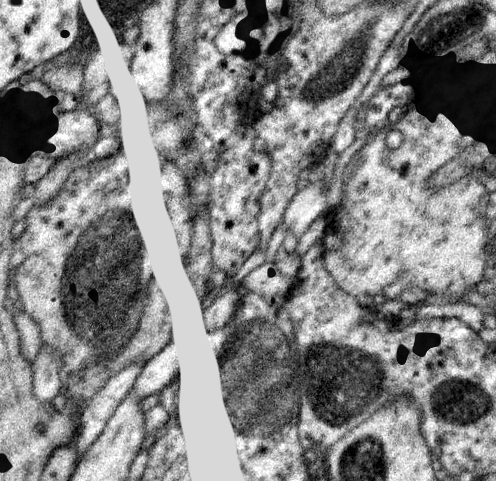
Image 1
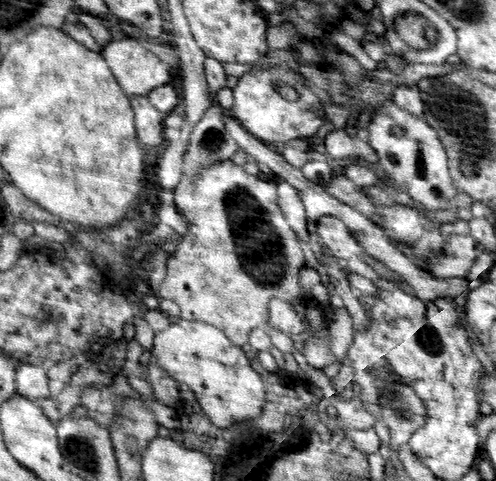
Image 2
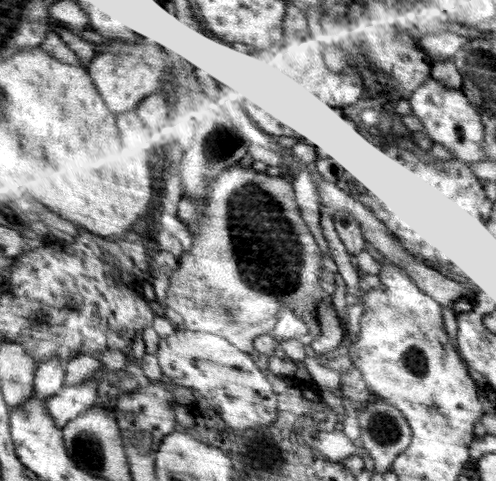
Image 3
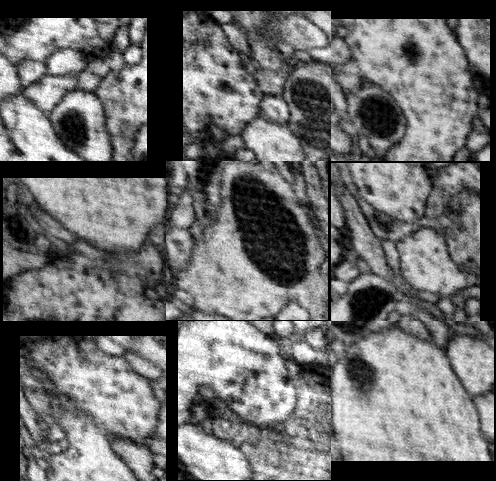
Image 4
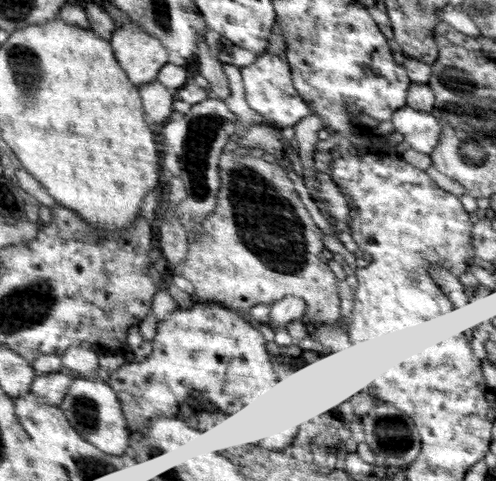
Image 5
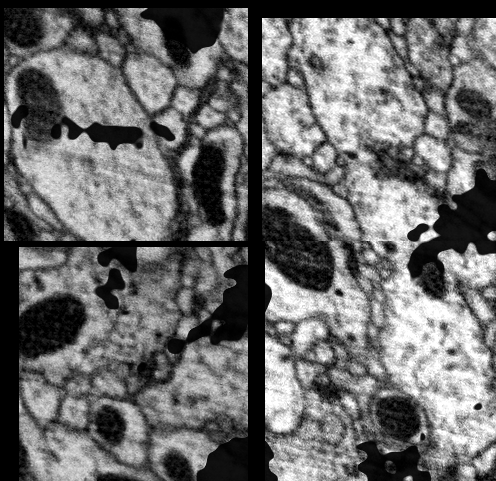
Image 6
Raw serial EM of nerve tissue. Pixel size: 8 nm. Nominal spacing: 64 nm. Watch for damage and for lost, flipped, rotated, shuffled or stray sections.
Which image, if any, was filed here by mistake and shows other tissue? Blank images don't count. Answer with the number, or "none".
1

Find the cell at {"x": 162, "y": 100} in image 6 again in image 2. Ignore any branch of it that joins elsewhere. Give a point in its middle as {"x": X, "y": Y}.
{"x": 137, "y": 70}

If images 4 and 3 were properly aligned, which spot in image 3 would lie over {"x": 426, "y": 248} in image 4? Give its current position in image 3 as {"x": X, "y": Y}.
{"x": 302, "y": 59}

